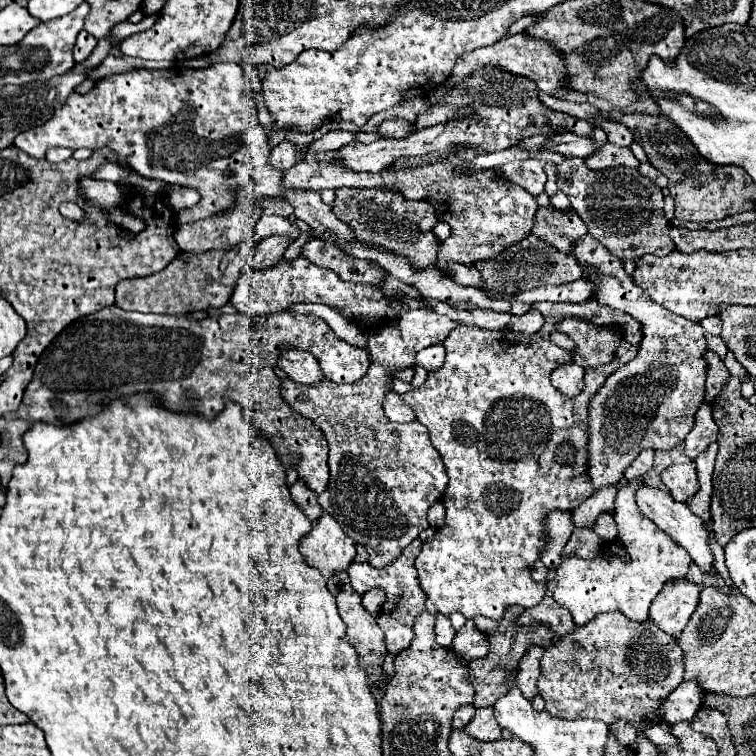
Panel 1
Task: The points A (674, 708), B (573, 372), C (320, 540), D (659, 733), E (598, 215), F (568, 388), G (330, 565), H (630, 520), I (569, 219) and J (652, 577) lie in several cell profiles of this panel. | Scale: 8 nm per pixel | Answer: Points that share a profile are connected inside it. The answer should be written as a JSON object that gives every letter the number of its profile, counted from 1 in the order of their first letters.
{"A":1,"B":2,"C":3,"D":4,"E":5,"F":2,"G":3,"H":6,"I":7,"J":6}

